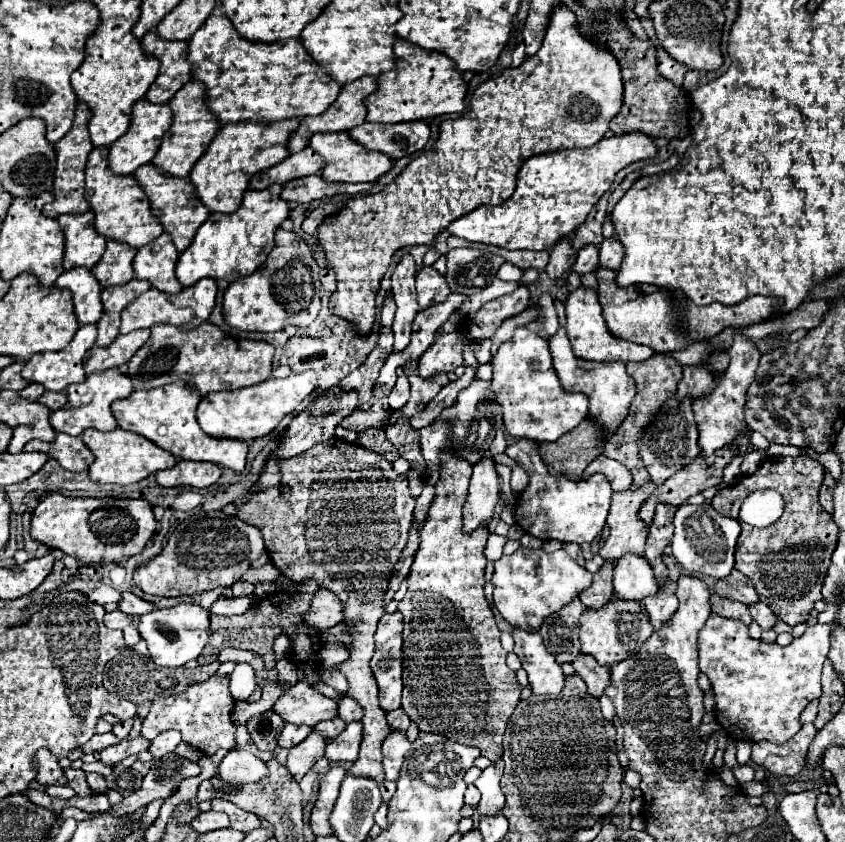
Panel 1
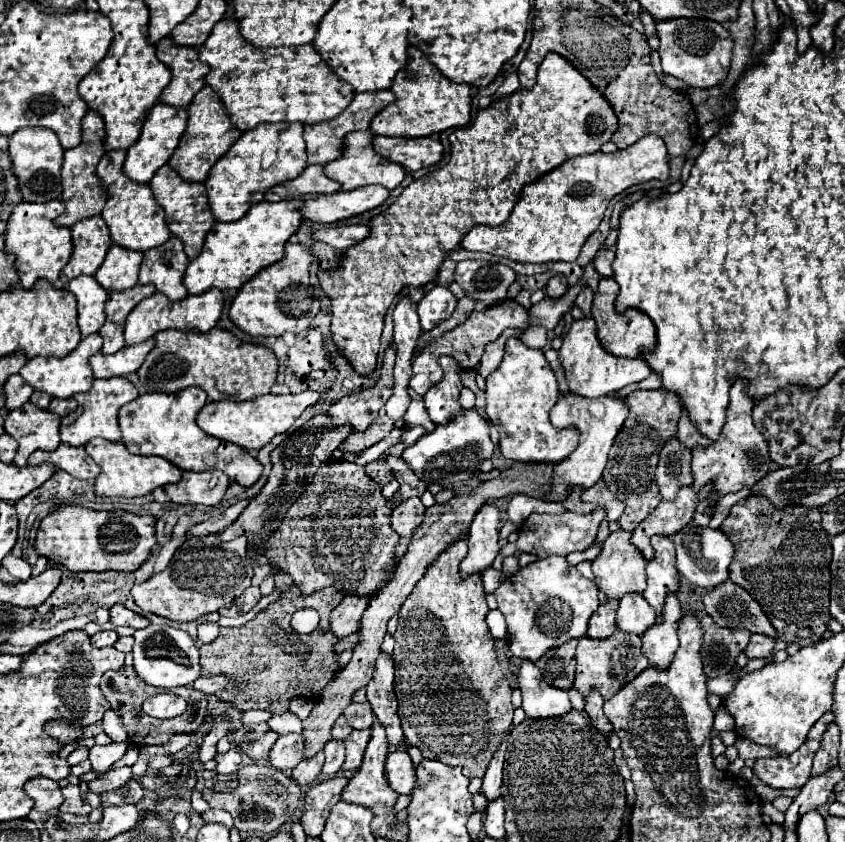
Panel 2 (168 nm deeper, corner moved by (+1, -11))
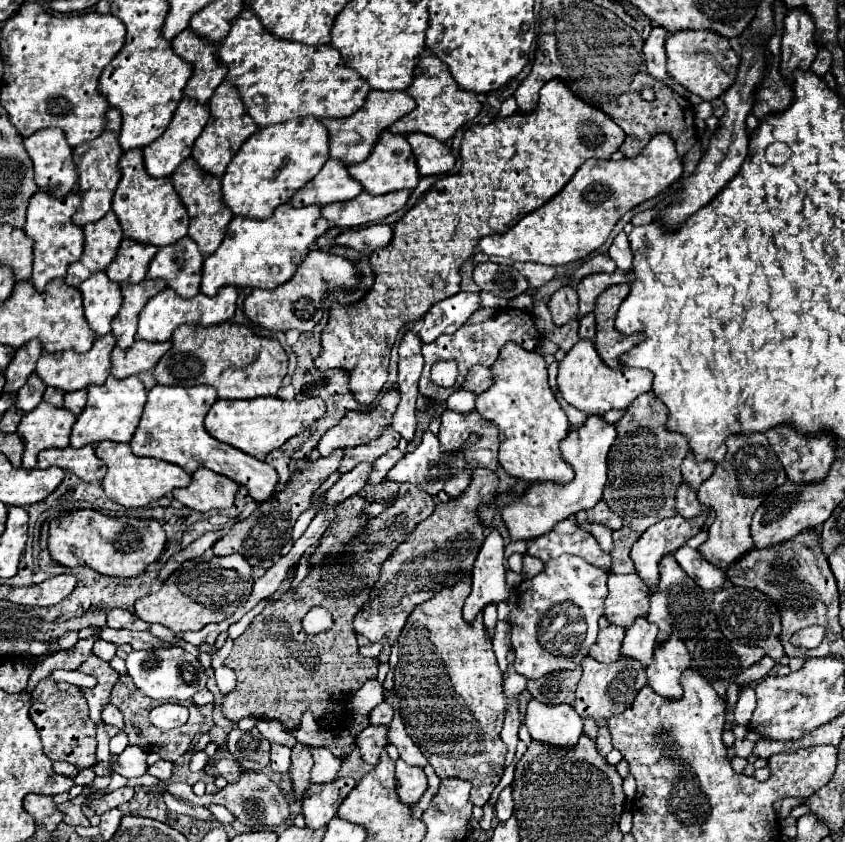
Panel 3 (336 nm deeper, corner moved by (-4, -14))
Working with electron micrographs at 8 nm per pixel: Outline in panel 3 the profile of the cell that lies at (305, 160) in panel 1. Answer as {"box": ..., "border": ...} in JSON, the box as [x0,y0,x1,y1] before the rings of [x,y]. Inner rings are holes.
{"box":[290,158,362,206],"border":[[[330,158],[322,170],[302,186],[290,200],[292,206],[308,206],[318,204],[326,206],[332,202],[346,202],[356,198],[362,192],[362,184],[348,174],[348,166],[342,160]]]}

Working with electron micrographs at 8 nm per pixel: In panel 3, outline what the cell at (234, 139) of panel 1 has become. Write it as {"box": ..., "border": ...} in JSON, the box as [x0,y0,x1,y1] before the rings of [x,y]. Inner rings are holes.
{"box":[222,118,330,218],"border":[[[294,118],[254,132],[236,152],[222,178],[222,196],[234,216],[270,218],[274,210],[288,202],[296,190],[310,182],[330,158],[328,130],[314,118]]]}

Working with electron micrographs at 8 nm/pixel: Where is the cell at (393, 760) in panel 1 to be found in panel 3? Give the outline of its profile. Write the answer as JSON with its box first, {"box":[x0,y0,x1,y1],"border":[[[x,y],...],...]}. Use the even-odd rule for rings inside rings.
{"box":[396,760,426,804],"border":[[[396,760],[396,792],[404,804],[416,804],[426,792],[424,770],[420,766],[410,766],[404,760]]]}

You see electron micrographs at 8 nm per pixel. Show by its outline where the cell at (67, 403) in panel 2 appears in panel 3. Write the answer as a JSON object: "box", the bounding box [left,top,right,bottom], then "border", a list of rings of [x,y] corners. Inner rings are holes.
{"box":[64,390,86,414],"border":[[[76,390],[76,392],[68,392],[64,396],[64,408],[70,410],[72,414],[80,414],[86,406],[86,390]]]}

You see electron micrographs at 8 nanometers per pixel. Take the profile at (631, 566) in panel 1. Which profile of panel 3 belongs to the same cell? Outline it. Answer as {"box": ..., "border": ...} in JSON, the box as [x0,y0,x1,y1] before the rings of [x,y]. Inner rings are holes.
{"box":[622,618,658,666],"border":[[[638,618],[630,630],[626,630],[626,638],[622,642],[622,656],[634,658],[642,666],[650,666],[654,662],[654,650],[656,650],[656,634],[658,628],[650,624],[646,618]]]}

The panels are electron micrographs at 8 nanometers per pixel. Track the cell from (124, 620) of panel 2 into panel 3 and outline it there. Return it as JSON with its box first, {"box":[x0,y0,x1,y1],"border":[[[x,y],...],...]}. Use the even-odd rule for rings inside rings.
{"box":[108,608,150,630],"border":[[[114,608],[108,612],[108,626],[110,628],[126,628],[126,630],[148,630],[150,624],[142,622],[140,618],[136,618],[132,612],[122,610],[122,608]]]}

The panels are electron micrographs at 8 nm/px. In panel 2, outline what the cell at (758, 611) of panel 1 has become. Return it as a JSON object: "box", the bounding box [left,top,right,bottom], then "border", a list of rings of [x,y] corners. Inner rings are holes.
{"box":[745,633,775,659],"border":[[[753,633],[751,641],[745,649],[749,659],[753,659],[753,657],[771,657],[773,651],[775,651],[775,639],[769,637],[769,635],[761,635],[761,633]]]}

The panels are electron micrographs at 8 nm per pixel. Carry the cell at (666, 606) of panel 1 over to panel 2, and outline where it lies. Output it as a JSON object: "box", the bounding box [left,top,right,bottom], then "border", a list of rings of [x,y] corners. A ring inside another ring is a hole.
{"box":[643,593,681,667],"border":[[[669,593],[663,607],[663,621],[655,623],[643,633],[643,653],[647,655],[653,667],[669,667],[679,641],[677,641],[677,625],[681,619],[681,605],[675,593]]]}

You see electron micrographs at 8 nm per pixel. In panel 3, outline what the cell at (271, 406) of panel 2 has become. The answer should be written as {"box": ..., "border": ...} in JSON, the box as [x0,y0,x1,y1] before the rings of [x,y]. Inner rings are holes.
{"box":[204,396,326,456],"border":[[[262,396],[252,400],[216,400],[210,408],[204,426],[216,440],[230,444],[250,456],[266,456],[280,448],[288,438],[310,428],[326,414],[326,404],[320,398],[310,400],[280,400],[276,396]]]}

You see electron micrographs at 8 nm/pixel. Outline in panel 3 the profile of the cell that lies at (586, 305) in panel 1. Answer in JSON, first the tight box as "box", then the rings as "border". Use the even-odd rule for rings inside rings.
{"box":[558,340,654,416],"border":[[[580,340],[560,362],[558,366],[558,390],[562,398],[582,410],[588,416],[600,416],[608,410],[624,410],[628,408],[640,394],[650,392],[654,382],[654,374],[648,370],[610,370],[604,362],[600,362],[594,344],[590,340]]]}

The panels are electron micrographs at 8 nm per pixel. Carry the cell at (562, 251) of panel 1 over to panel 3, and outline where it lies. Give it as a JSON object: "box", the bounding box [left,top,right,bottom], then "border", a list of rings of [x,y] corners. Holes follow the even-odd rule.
{"box":[548,286,578,326],"border":[[[572,286],[560,288],[548,302],[552,320],[556,326],[564,326],[570,320],[578,318],[578,294]]]}

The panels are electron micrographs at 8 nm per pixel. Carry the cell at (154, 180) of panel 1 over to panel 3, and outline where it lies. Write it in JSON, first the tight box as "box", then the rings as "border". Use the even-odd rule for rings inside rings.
{"box":[170,158,232,256],"border":[[[186,158],[170,178],[172,178],[172,184],[174,184],[176,192],[180,194],[180,200],[184,202],[184,206],[190,214],[188,236],[198,244],[202,254],[210,256],[220,246],[220,242],[224,240],[226,228],[232,220],[232,210],[228,206],[224,206],[224,200],[222,200],[222,180],[218,176],[206,174],[194,162],[194,158]]]}

